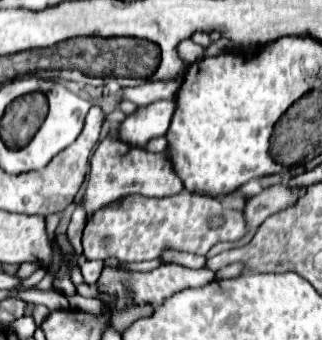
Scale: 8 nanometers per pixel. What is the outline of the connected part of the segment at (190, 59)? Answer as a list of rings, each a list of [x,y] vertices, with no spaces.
[[[184,39],[178,43],[178,55],[184,61],[184,65],[192,65],[194,61],[200,61],[204,57],[204,49],[192,39]]]

